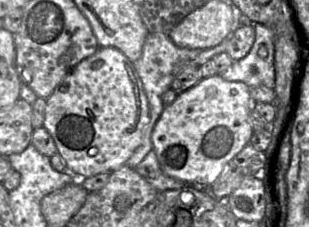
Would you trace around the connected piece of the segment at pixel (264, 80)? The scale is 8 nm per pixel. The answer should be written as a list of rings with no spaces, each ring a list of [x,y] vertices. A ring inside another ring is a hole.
[[[253,23],[255,41],[249,53],[233,64],[220,76],[227,81],[243,82],[249,87],[275,87],[274,31],[261,24]]]

